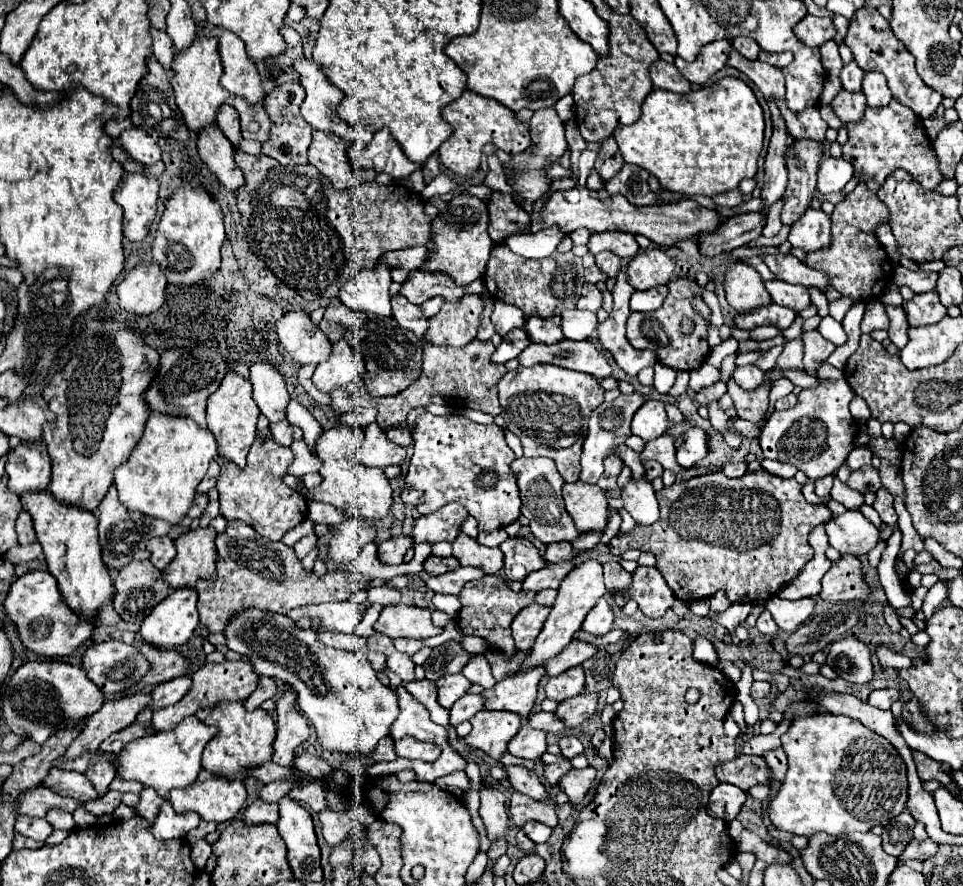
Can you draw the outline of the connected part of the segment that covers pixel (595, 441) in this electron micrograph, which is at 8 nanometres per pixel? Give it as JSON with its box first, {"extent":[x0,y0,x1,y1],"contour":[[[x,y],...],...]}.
{"extent":[579,393,645,485],"contour":[[[631,393],[631,395],[619,395],[615,401],[611,403],[601,403],[593,415],[591,415],[591,423],[589,423],[589,433],[587,439],[583,443],[583,455],[581,455],[581,475],[579,481],[583,483],[591,483],[595,485],[599,481],[599,477],[603,475],[603,461],[613,453],[615,447],[623,445],[629,437],[629,425],[631,419],[635,415],[635,411],[641,407],[641,403],[645,403],[645,397],[641,393]]]}

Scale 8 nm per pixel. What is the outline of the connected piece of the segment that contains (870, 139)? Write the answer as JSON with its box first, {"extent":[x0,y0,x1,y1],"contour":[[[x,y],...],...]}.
{"extent":[843,99,943,193],"contour":[[[895,99],[879,111],[867,107],[865,119],[861,123],[849,125],[847,131],[849,141],[843,145],[843,159],[855,167],[855,175],[860,175],[861,181],[867,181],[869,189],[875,193],[895,169],[905,169],[925,189],[935,189],[939,181],[943,181],[941,173],[937,171],[933,145],[923,129],[921,119],[913,115],[909,107],[903,107]]]}

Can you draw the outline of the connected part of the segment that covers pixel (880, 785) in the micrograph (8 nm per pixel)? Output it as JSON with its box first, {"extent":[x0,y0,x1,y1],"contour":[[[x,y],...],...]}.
{"extent":[769,711,907,837],"contour":[[[829,711],[797,717],[781,743],[789,759],[789,771],[777,797],[769,803],[769,817],[777,829],[803,837],[821,831],[847,835],[885,825],[905,809],[907,777],[901,755],[859,719]]]}

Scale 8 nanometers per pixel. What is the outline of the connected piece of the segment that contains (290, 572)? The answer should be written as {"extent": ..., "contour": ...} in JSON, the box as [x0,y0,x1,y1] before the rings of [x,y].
{"extent":[195,521,371,633],"contour":[[[241,521],[227,523],[227,531],[217,535],[215,543],[219,551],[217,579],[213,583],[197,583],[195,587],[199,593],[199,619],[209,633],[223,633],[229,621],[249,607],[287,613],[301,605],[347,601],[355,591],[367,589],[367,583],[371,581],[369,577],[361,577],[359,573],[347,569],[329,571],[323,579],[317,579],[313,573],[303,571],[291,547],[265,539],[253,527]]]}

